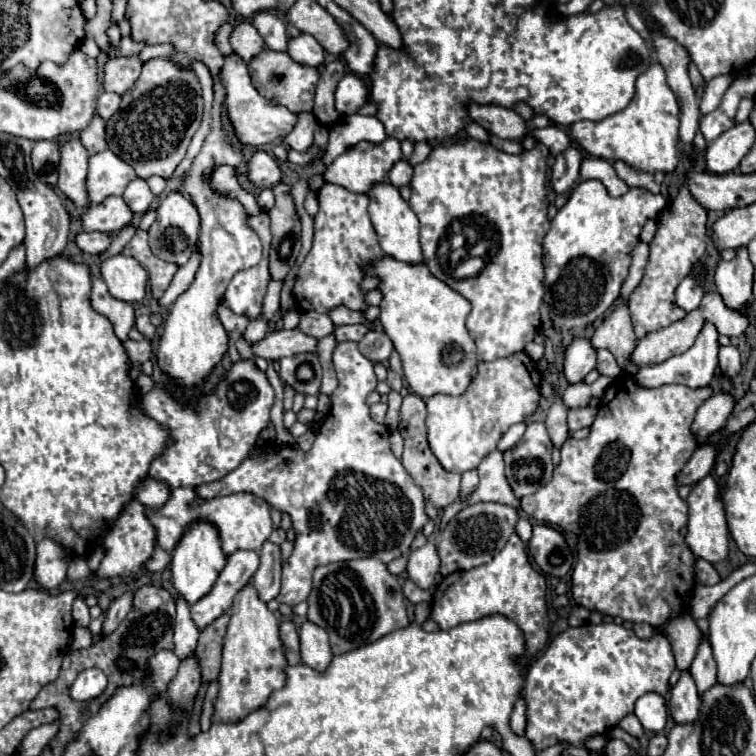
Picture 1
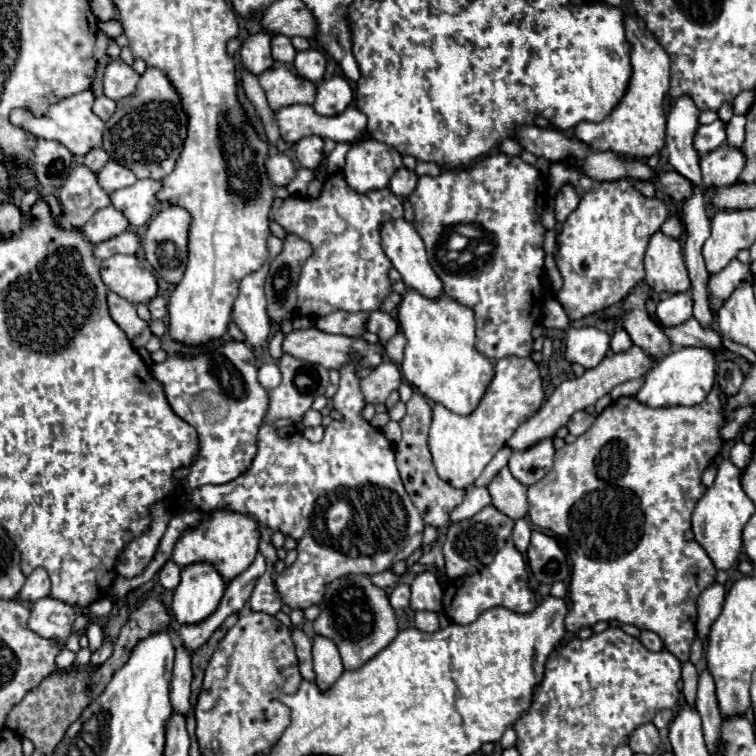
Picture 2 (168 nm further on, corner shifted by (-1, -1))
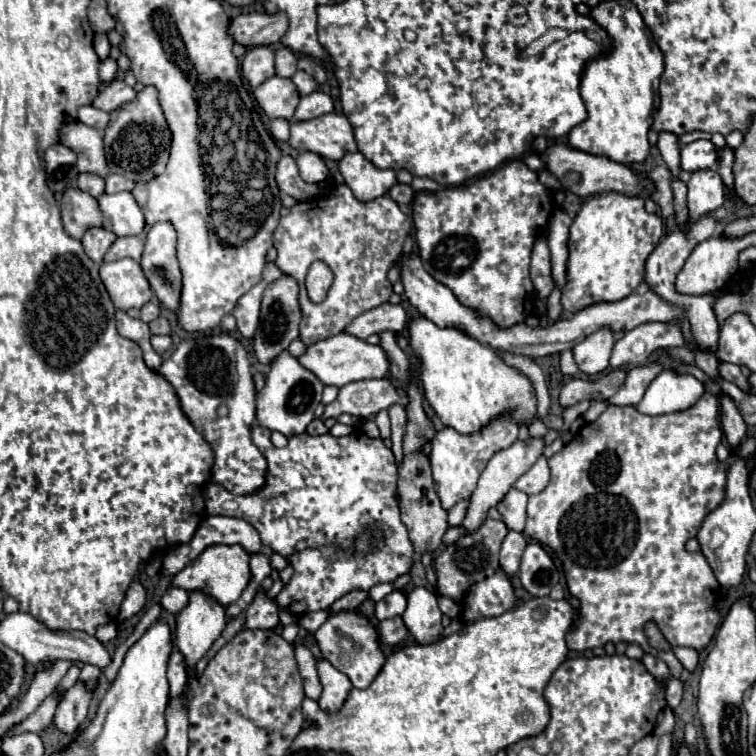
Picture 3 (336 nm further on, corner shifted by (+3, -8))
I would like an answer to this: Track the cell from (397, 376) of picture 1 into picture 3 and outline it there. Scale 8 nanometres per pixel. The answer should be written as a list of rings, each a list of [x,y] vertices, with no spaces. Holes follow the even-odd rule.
[[[380,411],[380,413],[376,415],[374,423],[376,423],[378,429],[380,429],[380,437],[382,437],[382,439],[388,439],[388,437],[390,437],[390,419],[388,419],[388,413],[386,413],[386,411]]]

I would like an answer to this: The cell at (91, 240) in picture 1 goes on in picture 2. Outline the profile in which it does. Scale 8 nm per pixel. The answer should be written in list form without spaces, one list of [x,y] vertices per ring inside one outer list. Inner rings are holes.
[[[122,232],[110,240],[104,240],[100,244],[92,244],[92,252],[98,260],[110,258],[112,254],[136,254],[140,248],[140,240],[132,232]]]

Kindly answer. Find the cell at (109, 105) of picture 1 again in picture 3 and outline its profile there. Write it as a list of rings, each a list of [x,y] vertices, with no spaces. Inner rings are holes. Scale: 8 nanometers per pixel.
[[[86,105],[86,107],[78,109],[78,121],[88,125],[88,127],[94,127],[98,131],[104,131],[110,117],[108,117],[108,113],[104,113],[104,111],[100,111],[100,109],[92,107],[92,105]]]

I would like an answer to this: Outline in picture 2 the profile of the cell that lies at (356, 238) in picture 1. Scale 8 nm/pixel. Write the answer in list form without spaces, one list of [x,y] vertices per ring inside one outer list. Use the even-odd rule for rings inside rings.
[[[342,172],[328,176],[318,198],[286,198],[276,210],[274,220],[286,232],[294,232],[312,244],[312,256],[304,262],[298,280],[296,312],[320,318],[336,310],[378,310],[390,294],[388,270],[392,268],[388,256],[380,250],[380,226],[400,216],[402,202],[388,188],[358,194],[346,184]]]

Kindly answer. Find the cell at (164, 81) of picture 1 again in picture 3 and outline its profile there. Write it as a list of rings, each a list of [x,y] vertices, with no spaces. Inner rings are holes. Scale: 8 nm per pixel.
[[[144,87],[144,91],[140,91],[134,101],[110,113],[110,123],[104,135],[108,167],[112,173],[120,173],[136,183],[150,181],[152,177],[164,173],[166,169],[170,139],[172,139],[172,133],[158,105],[158,93],[154,87]]]

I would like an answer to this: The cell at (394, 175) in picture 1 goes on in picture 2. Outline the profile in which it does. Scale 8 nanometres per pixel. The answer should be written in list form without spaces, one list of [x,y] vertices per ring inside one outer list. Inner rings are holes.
[[[398,168],[396,174],[392,176],[390,180],[390,190],[400,196],[400,198],[406,198],[412,194],[412,190],[416,188],[416,182],[418,182],[418,176],[414,170],[408,170],[408,168]]]

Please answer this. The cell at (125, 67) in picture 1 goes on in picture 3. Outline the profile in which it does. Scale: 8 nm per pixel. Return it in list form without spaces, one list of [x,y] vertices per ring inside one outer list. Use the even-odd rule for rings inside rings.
[[[114,79],[112,83],[108,83],[100,93],[98,93],[98,97],[94,99],[94,107],[98,107],[98,109],[102,109],[102,111],[106,111],[106,113],[110,113],[110,111],[114,111],[114,109],[118,109],[120,105],[124,105],[124,103],[128,103],[128,101],[132,101],[136,97],[136,91],[132,89],[132,87],[128,87],[124,81],[120,81],[120,79]]]

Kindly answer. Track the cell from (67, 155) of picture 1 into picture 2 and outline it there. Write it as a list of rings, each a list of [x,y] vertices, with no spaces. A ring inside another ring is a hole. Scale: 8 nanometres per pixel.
[[[76,164],[60,188],[60,204],[64,208],[64,218],[72,226],[82,228],[96,210],[110,204],[110,198],[100,190],[96,174],[88,166]]]

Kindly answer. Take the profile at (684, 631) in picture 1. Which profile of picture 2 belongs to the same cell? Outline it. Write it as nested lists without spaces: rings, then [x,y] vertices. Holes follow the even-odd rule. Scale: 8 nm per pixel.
[[[684,662],[684,664],[682,664],[682,682],[684,682],[682,694],[684,694],[686,702],[694,706],[696,684],[698,684],[698,670],[696,670],[696,666],[694,666],[692,662]]]

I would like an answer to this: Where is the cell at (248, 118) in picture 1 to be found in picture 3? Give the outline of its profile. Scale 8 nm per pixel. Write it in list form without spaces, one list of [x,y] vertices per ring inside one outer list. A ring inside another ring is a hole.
[[[328,113],[312,121],[292,121],[290,141],[294,149],[312,151],[322,159],[338,161],[348,151],[356,151],[354,129],[344,115]]]

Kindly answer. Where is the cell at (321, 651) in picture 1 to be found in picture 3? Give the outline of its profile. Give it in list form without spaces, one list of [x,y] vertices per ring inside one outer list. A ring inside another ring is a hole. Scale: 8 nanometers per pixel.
[[[318,661],[318,677],[322,681],[322,697],[318,701],[320,709],[326,713],[338,713],[344,703],[348,693],[352,691],[352,683],[344,673],[340,673],[336,667],[332,667],[328,661]]]

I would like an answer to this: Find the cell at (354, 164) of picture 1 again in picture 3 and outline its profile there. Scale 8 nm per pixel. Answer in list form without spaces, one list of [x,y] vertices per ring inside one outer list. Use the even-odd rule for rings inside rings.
[[[346,153],[338,161],[344,183],[352,189],[358,201],[372,201],[390,191],[396,183],[396,171],[376,169],[362,153]]]

